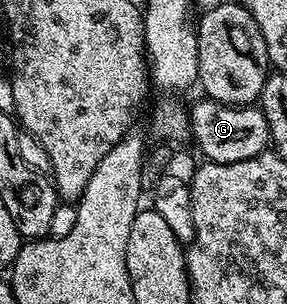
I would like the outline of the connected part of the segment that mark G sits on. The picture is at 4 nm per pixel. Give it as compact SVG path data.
M202 99L189 109L189 133L195 137L195 145L204 153L204 158L213 163L241 163L241 159L253 159L268 148L271 132L265 123L265 115L255 105L223 105L219 101Z

